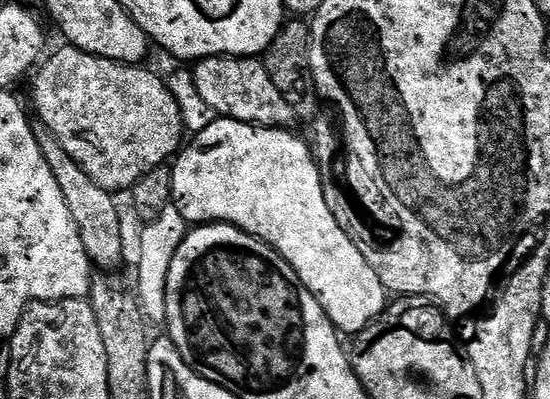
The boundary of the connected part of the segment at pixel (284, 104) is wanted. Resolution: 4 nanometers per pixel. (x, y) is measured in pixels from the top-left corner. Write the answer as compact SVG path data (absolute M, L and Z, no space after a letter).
M206 57L204 61L194 62L193 74L197 95L219 117L250 125L265 125L269 129L291 129L291 120L296 120L294 107L288 103L285 95L281 95L281 91L277 91L262 60L254 57Z

